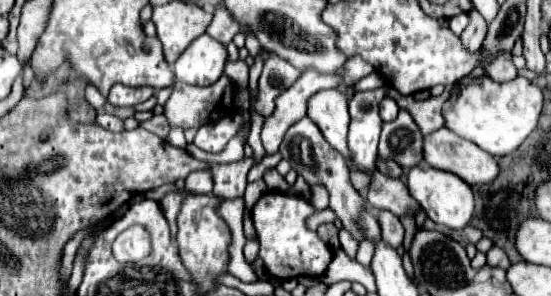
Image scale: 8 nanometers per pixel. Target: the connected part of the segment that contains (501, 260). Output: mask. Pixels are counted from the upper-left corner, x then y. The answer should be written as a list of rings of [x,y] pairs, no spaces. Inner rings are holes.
[[[492,247],[492,249],[488,251],[488,263],[486,263],[486,265],[490,265],[490,267],[502,267],[502,269],[508,269],[508,267],[510,267],[510,259],[506,257],[506,253],[504,253],[502,249]]]

